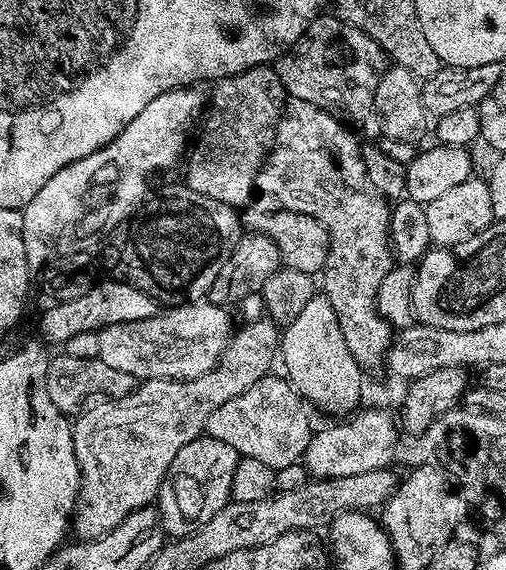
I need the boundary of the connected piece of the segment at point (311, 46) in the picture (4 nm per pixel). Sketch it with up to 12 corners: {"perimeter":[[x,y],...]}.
{"perimeter":[[318,16],[277,59],[281,87],[335,118],[373,114],[387,55]]}

